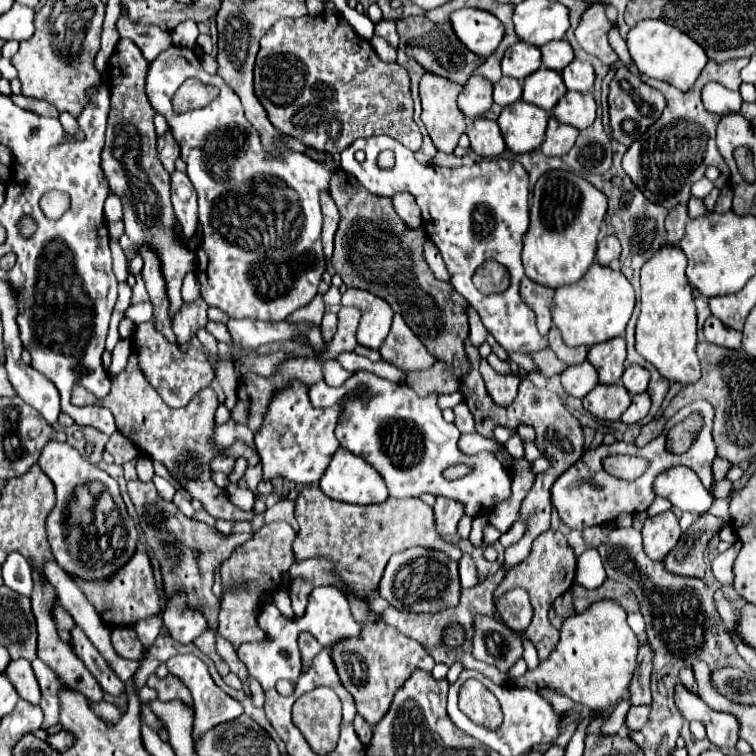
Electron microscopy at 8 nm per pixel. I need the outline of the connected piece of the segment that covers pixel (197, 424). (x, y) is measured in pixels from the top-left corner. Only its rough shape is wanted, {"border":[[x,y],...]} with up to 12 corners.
{"border":[[132,352],[100,404],[116,428],[202,502],[250,520],[212,482],[212,388],[170,408]]}

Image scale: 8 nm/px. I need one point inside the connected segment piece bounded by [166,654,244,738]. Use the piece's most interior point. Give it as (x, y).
(213, 706)

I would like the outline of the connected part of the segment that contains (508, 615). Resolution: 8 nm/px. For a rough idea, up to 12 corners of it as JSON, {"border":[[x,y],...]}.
{"border":[[520,588],[498,600],[506,626],[526,630],[532,616],[530,600]]}

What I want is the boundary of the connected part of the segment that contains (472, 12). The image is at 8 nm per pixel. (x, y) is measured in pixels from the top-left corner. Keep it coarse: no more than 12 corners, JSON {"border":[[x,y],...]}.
{"border":[[480,8],[450,16],[460,42],[490,56],[504,24]]}

